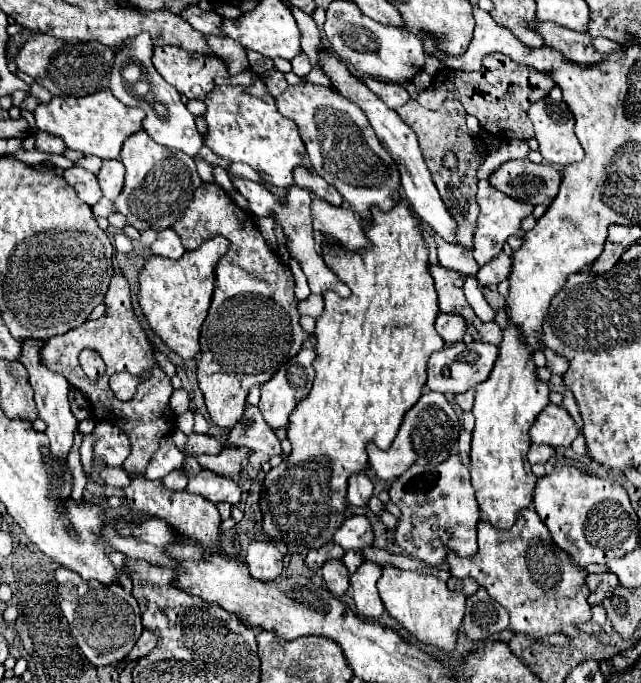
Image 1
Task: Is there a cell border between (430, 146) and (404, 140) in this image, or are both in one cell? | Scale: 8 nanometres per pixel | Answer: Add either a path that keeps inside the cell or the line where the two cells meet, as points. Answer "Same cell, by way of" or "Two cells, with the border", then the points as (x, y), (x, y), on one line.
Two cells, with the border (395, 109), (401, 120), (407, 126), (410, 126), (417, 135), (419, 148), (431, 171), (433, 182), (449, 214), (451, 214), (456, 222)

